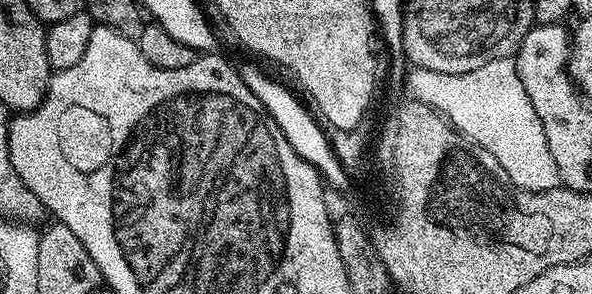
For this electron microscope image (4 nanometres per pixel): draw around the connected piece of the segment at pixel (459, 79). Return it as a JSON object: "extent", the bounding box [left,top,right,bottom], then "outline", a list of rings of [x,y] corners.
{"extent":[405,57,558,191],"outline":[[[513,57],[488,60],[488,64],[480,64],[480,68],[463,74],[414,68],[407,73],[405,93],[413,101],[439,111],[464,137],[492,152],[512,184],[532,191],[550,190],[558,185],[554,180],[556,160],[550,162],[552,152],[548,152],[548,140],[542,142],[544,128],[540,116],[536,116],[532,100],[524,92]]]}

